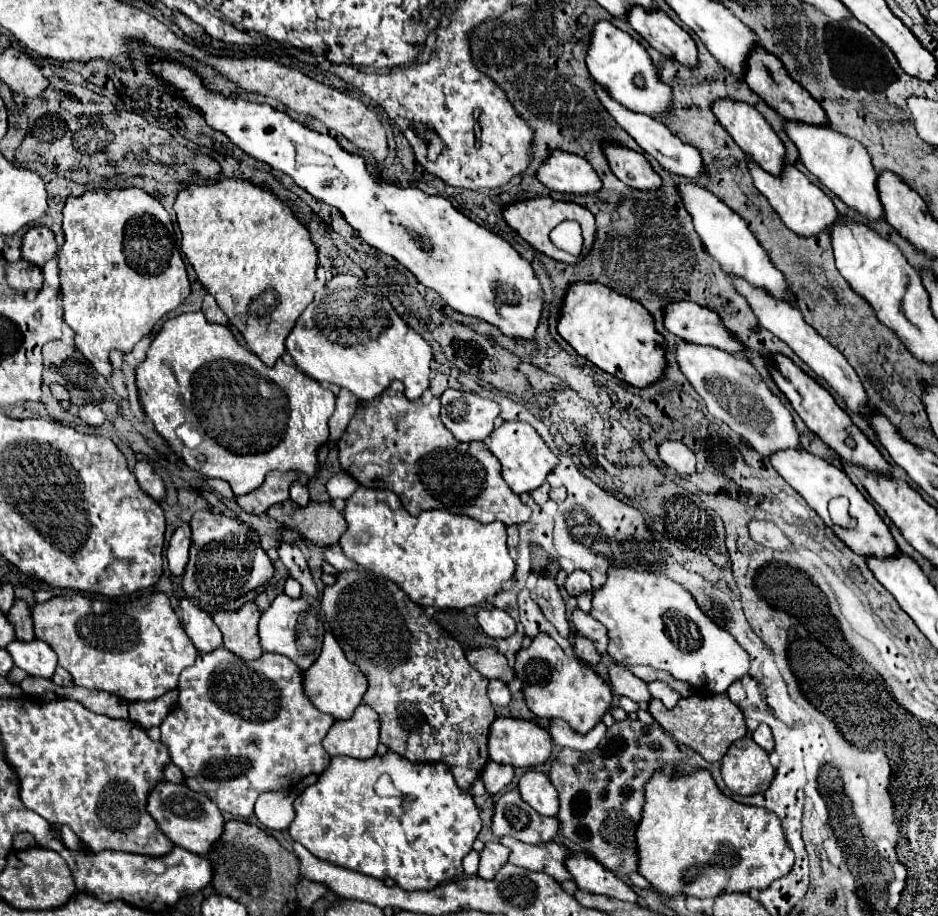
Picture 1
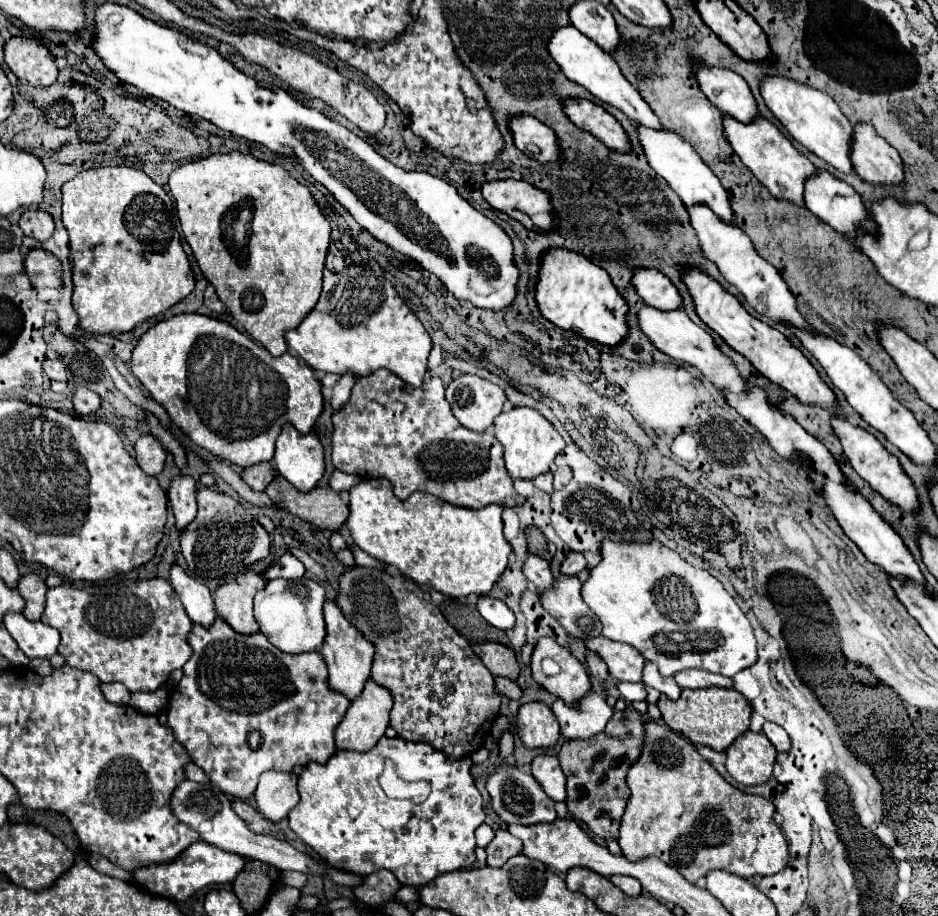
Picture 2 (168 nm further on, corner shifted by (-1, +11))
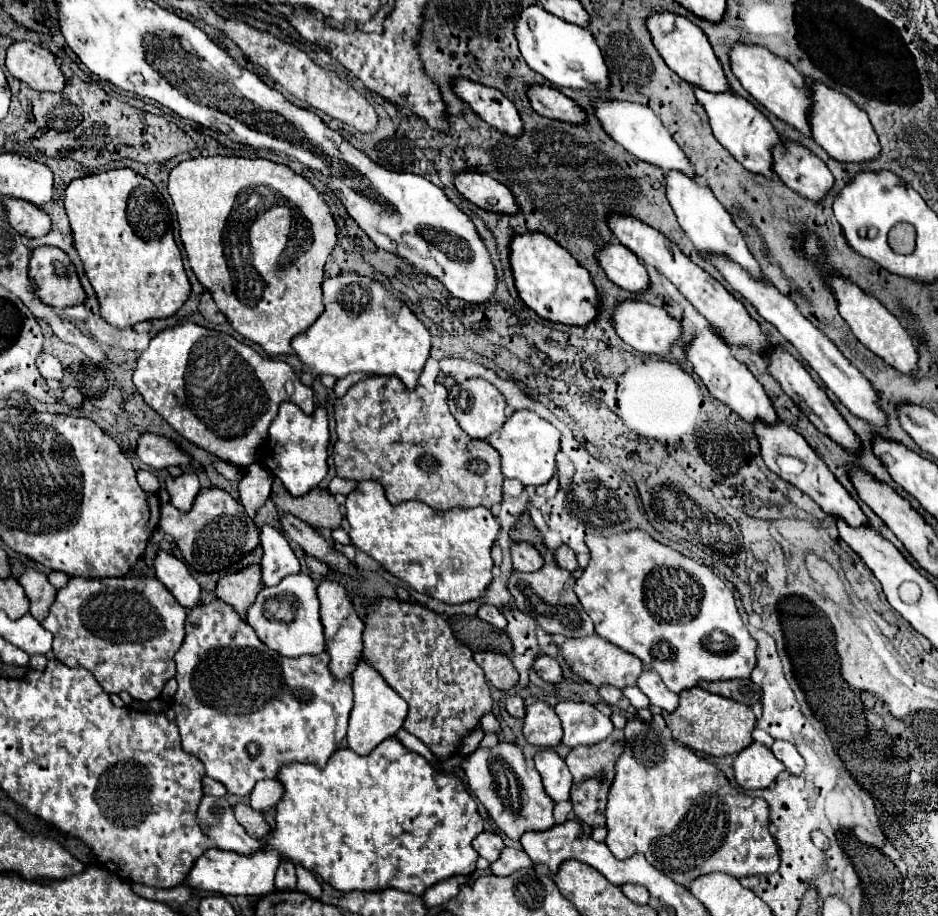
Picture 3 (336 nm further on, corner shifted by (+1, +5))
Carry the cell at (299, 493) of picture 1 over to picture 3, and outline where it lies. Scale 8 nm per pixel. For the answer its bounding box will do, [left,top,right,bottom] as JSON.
[262,402,330,496]

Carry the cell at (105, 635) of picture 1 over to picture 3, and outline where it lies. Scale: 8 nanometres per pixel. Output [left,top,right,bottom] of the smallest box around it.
[42,576,186,702]

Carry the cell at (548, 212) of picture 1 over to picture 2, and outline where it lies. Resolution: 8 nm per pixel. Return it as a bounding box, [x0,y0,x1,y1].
[482,180,552,230]

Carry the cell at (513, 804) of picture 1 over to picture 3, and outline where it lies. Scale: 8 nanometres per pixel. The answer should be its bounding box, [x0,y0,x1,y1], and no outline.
[462,742,554,840]

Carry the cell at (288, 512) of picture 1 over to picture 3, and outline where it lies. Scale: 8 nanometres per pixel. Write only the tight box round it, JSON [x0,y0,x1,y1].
[270,478,344,530]

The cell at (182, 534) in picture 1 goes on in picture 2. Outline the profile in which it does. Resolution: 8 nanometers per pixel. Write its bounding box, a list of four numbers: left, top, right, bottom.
[168,474,196,528]

